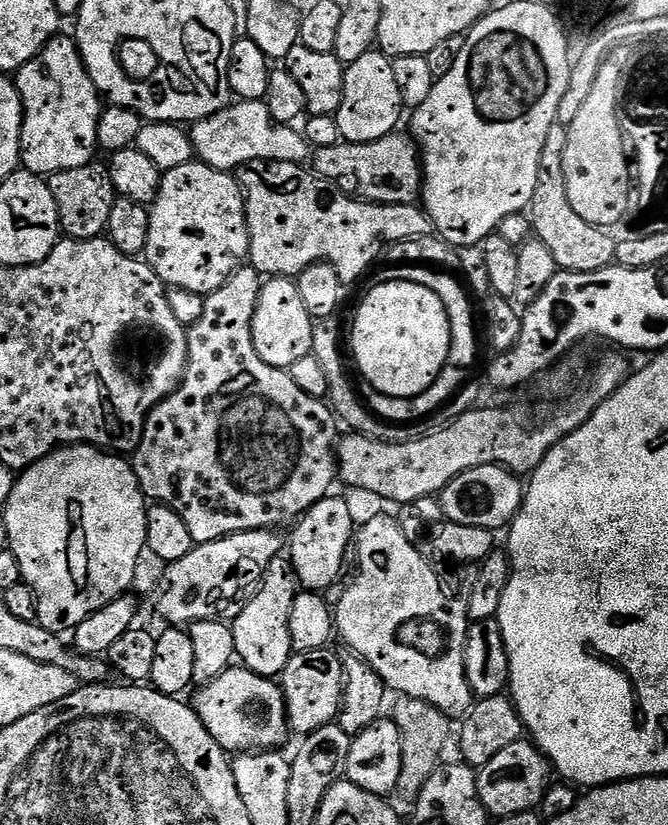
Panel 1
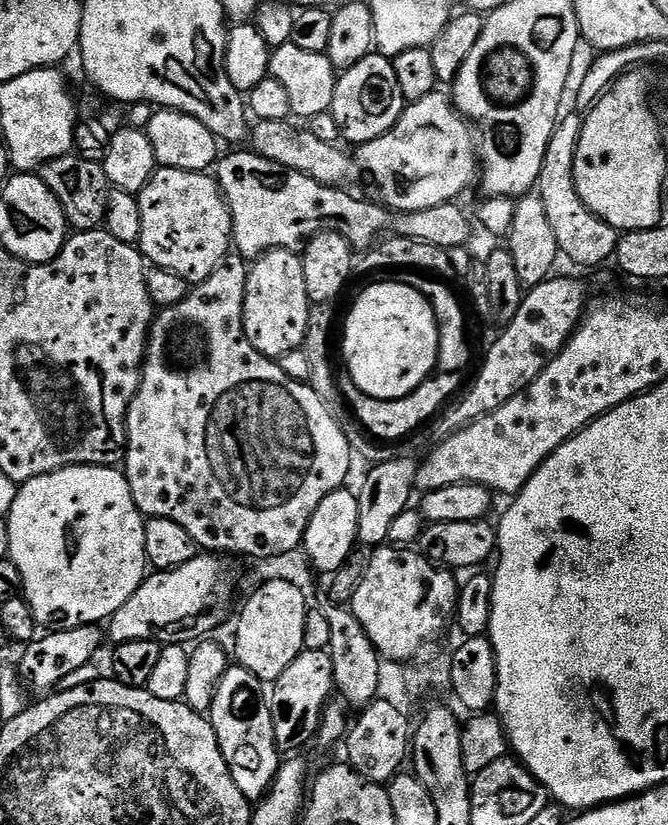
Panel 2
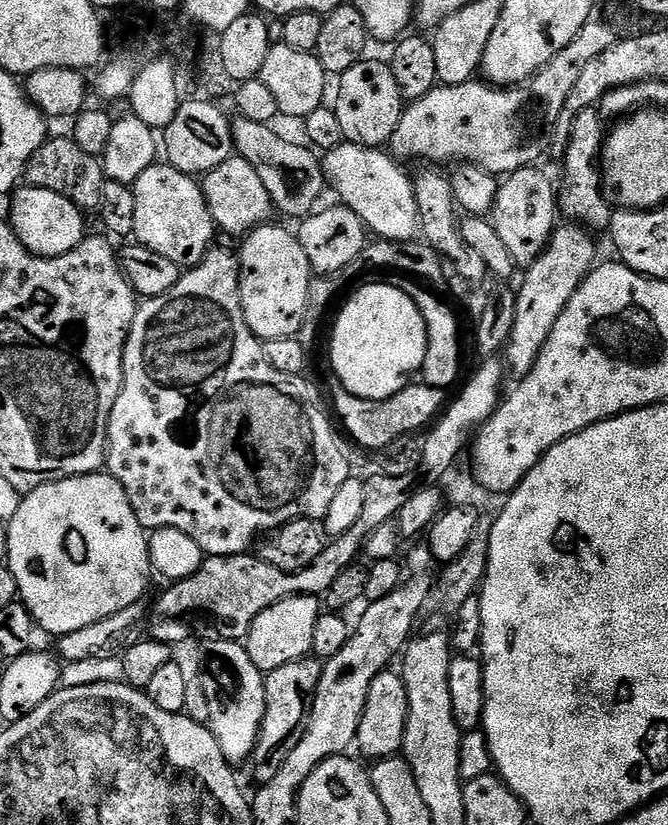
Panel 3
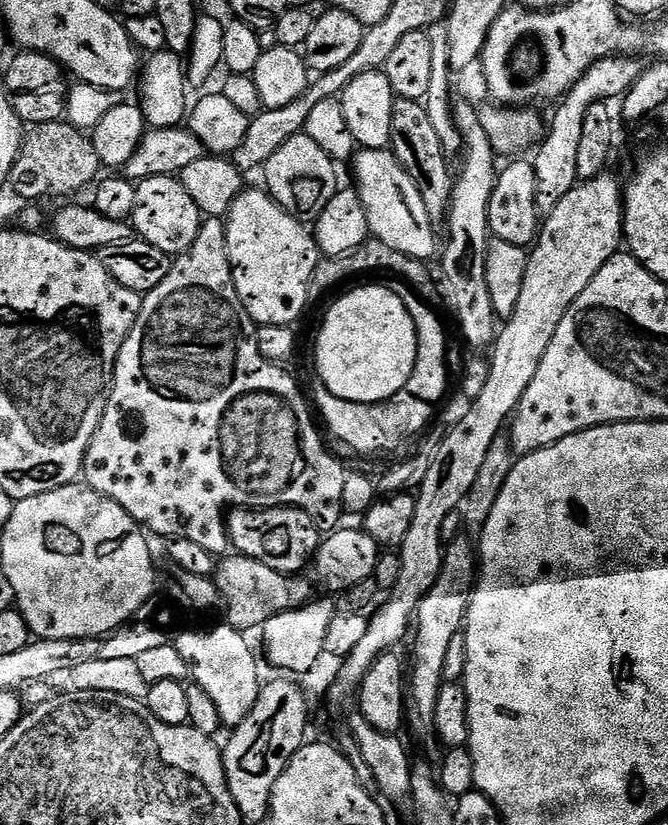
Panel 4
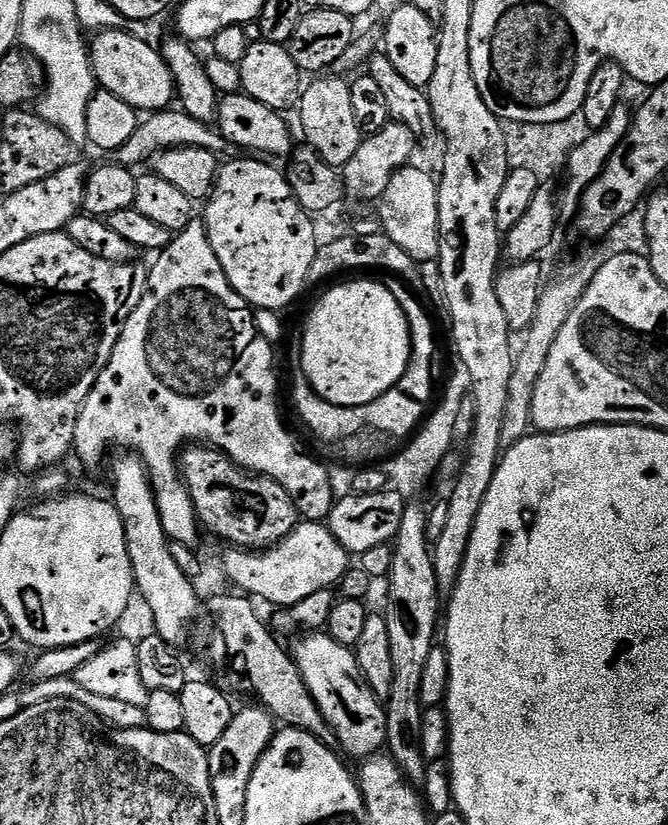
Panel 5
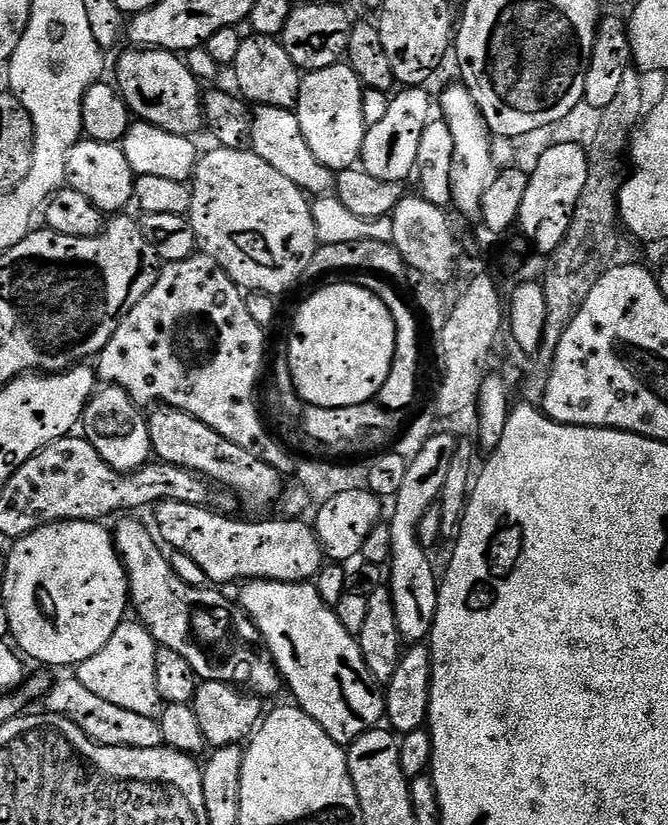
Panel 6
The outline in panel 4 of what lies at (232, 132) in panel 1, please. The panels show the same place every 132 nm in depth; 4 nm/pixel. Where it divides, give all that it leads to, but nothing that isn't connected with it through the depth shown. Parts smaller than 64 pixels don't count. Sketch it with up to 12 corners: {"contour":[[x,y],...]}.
{"contour":[[387,147],[350,167],[369,233],[415,260],[438,252],[414,178]]}

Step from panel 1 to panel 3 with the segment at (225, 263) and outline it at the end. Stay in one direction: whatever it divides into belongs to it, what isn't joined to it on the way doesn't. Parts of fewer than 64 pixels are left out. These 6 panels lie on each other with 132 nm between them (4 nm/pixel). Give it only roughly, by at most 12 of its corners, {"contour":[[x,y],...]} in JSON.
{"contour":[[157,162],[131,185],[135,243],[184,270],[218,232],[204,189]]}

